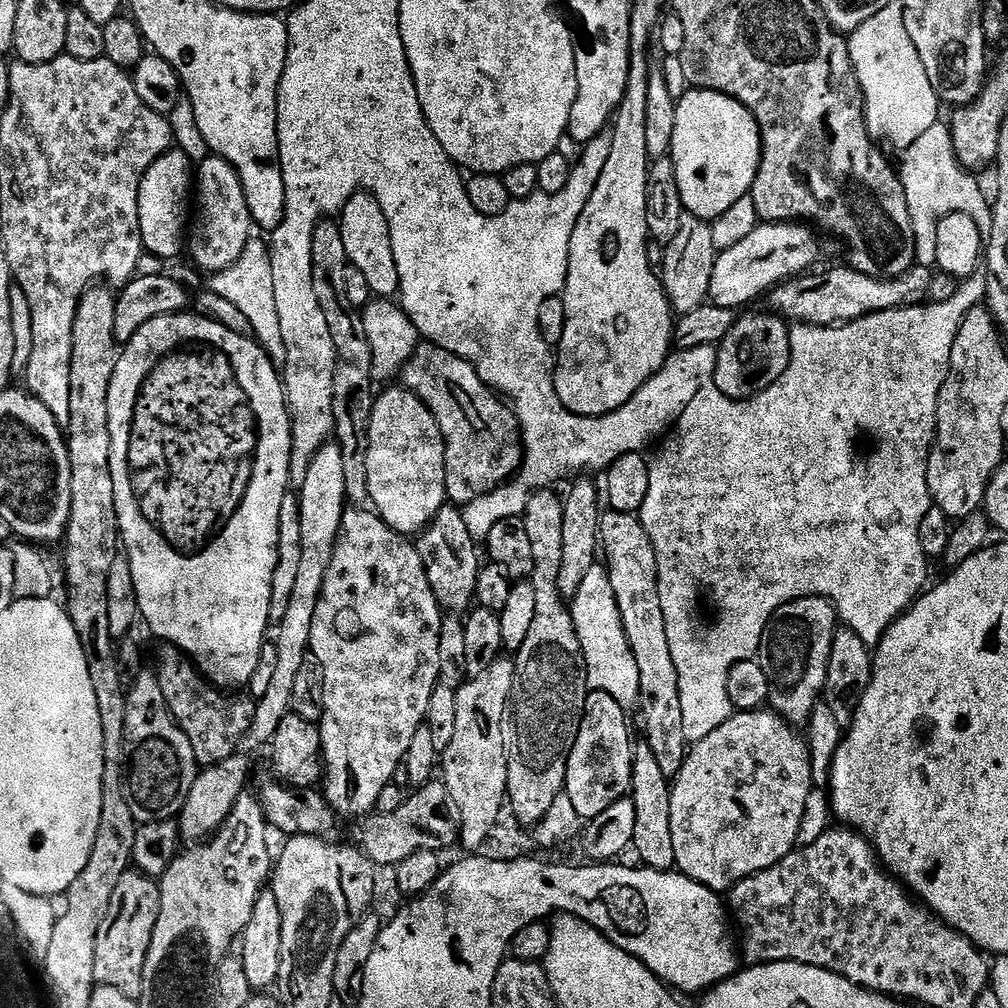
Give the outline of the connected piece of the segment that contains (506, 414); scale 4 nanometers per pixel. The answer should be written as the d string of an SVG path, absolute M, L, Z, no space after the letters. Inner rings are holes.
M421 342L399 374L403 387L411 390L434 414L444 439L446 458L446 490L453 505L463 506L482 498L496 488L507 484L524 463L524 440L520 436L520 423L511 403L505 402L482 382L479 372L470 362L442 350L437 344Z

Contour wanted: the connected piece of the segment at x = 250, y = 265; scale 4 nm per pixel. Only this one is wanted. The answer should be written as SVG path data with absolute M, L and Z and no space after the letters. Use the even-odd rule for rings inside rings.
M259 238L249 240L242 258L238 258L238 262L226 270L211 273L210 279L210 290L214 294L222 294L222 298L227 298L232 305L238 306L238 310L242 310L242 314L246 314L255 339L260 341L264 353L272 359L273 364L283 366L286 362L286 342L282 342L278 302L274 299L274 266L269 241Z

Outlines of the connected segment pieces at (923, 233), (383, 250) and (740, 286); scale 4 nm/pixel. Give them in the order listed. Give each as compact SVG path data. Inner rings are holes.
M939 120L922 134L918 141L903 149L898 171L906 190L907 205L914 226L917 263L933 267L937 260L937 226L942 218L954 213L966 213L978 226L985 239L992 235L994 218L992 205L980 190L977 177L963 168L956 154L955 131Z
M355 192L350 202L346 202L346 206L338 213L338 223L342 230L342 242L346 242L349 265L362 270L366 282L370 282L373 297L395 297L400 290L398 262L394 262L388 219L375 196L371 192Z
M761 222L738 246L719 253L710 278L708 295L711 303L718 307L740 310L743 304L756 300L760 295L772 292L777 285L783 284L801 274L820 256L817 233L804 222Z

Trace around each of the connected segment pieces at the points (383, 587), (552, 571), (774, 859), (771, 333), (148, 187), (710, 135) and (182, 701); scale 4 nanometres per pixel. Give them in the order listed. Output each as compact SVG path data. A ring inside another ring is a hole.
M352 506L347 509L342 518L342 526L338 534L338 542L334 546L334 558L330 558L330 570L326 570L326 582L322 586L322 594L318 598L318 610L314 610L314 622L310 630L310 654L314 658L318 658L318 662L324 671L326 678L326 694L324 695L324 713L319 722L320 729L320 753L324 756L324 774L322 777L322 794L328 800L330 805L336 812L337 817L356 816L355 818L363 818L373 811L378 802L378 794L382 794L382 790L386 790L386 786L392 783L394 778L394 770L398 764L404 762L404 756L413 741L414 734L418 728L426 724L428 718L428 707L430 706L430 694L434 694L434 686L441 683L440 679L440 663L438 662L438 638L440 637L440 621L442 619L442 609L440 603L436 601L434 590L430 590L430 578L426 578L426 566L422 562L422 558L418 554L415 543L409 537L403 536L400 532L395 532L390 526L386 526L386 522L380 516L376 515L375 511L369 510L364 506Z
M541 490L538 492L533 492L530 499L528 499L528 505L526 506L526 510L524 511L523 517L524 521L526 522L526 534L530 534L530 546L534 549L534 570L532 571L532 575L530 577L530 582L534 586L534 622L530 626L530 634L526 634L526 642L522 642L522 646L516 653L514 653L514 663L516 666L516 677L514 678L514 686L512 687L512 698L510 701L510 748L511 751L508 753L508 795L506 797L507 803L512 805L514 810L514 814L520 819L521 823L524 826L535 826L539 823L540 820L546 817L547 811L550 810L550 806L554 804L554 800L558 798L560 793L564 792L564 779L566 778L566 770L568 769L568 759L570 758L570 750L574 750L574 742L578 738L578 730L582 726L582 722L584 721L584 711L586 710L586 702L588 701L588 693L590 691L588 686L588 670L584 667L584 651L582 650L582 646L578 642L578 634L574 630L574 622L572 621L572 614L569 608L569 605L566 603L566 598L563 594L560 593L558 590L558 570L562 570L562 514L564 513L564 501L558 495L555 496L555 491L552 490Z
M771 710L736 712L729 720L722 722L722 726L714 730L714 734L706 734L706 738L702 738L697 744L689 747L681 772L677 774L672 784L672 797L670 798L670 834L674 838L674 858L676 868L683 875L706 886L711 892L724 894L740 880L774 867L778 862L782 862L782 858L786 858L794 851L797 847L798 826L802 826L802 813L806 810L806 798L810 798L814 787L808 741L801 733L799 736L796 732L799 731L793 725Z
M771 311L752 312L749 316L741 315L733 328L716 348L716 375L714 382L722 394L732 400L748 400L760 392L766 391L790 366L789 325L783 316Z
M169 150L146 170L138 190L138 218L144 251L168 262L186 252L186 229L190 224L190 197L194 192L194 160L184 152Z
M705 88L685 91L676 101L674 142L670 153L685 213L711 222L726 214L726 210L730 210L730 206L734 206L738 198L749 195L760 169L760 145L760 127L757 126L749 108L742 106L724 92L711 92Z
M171 646L161 648L164 649L160 652L160 661L154 665L154 671L162 686L166 706L170 706L170 714L178 722L186 738L190 738L190 746L194 746L197 765L217 764L230 758L237 752L240 741L250 730L256 713L256 700L248 694L225 695L202 675L199 667L188 659L182 649Z

